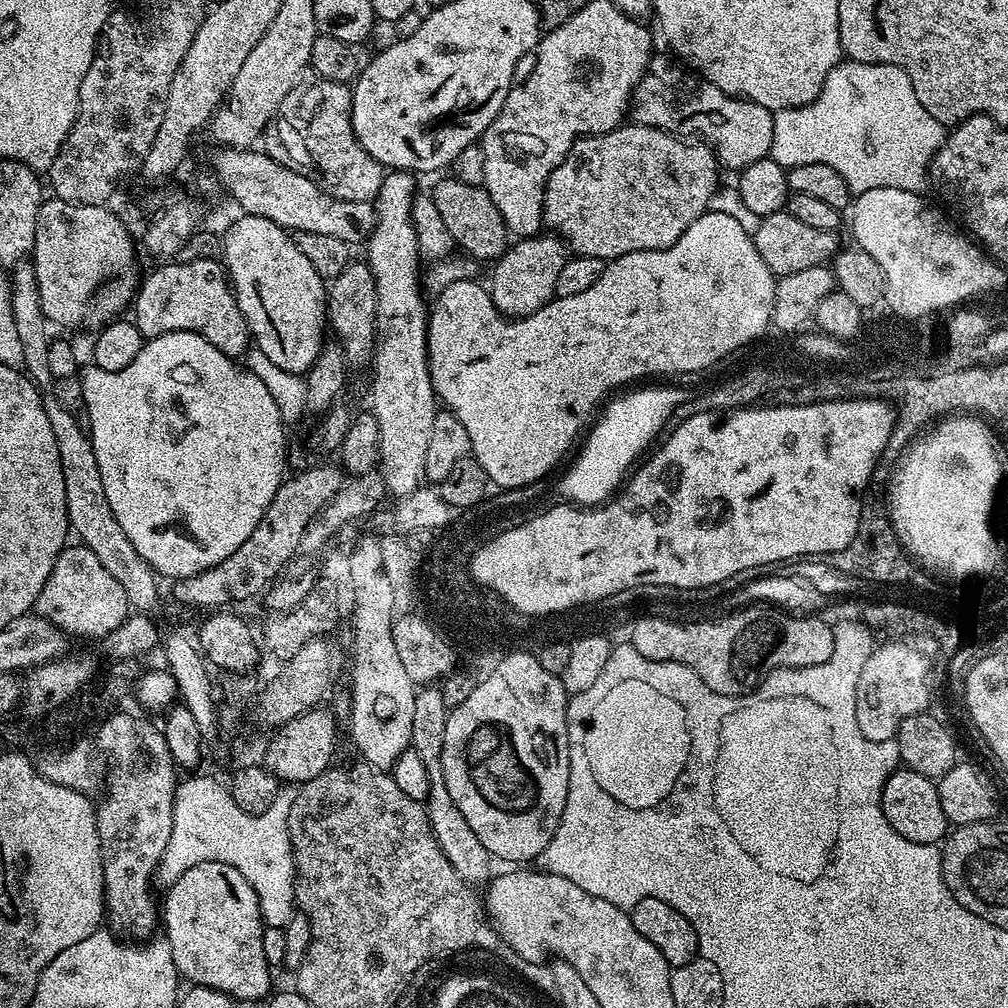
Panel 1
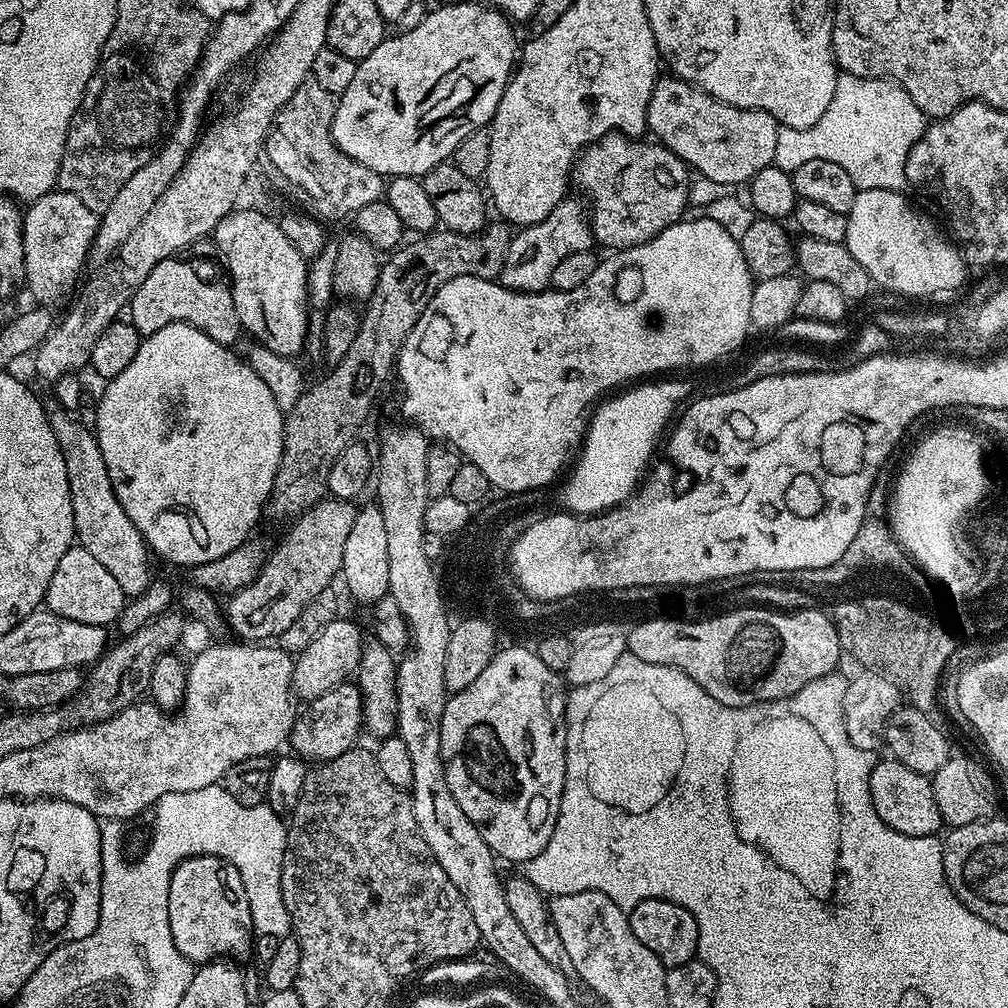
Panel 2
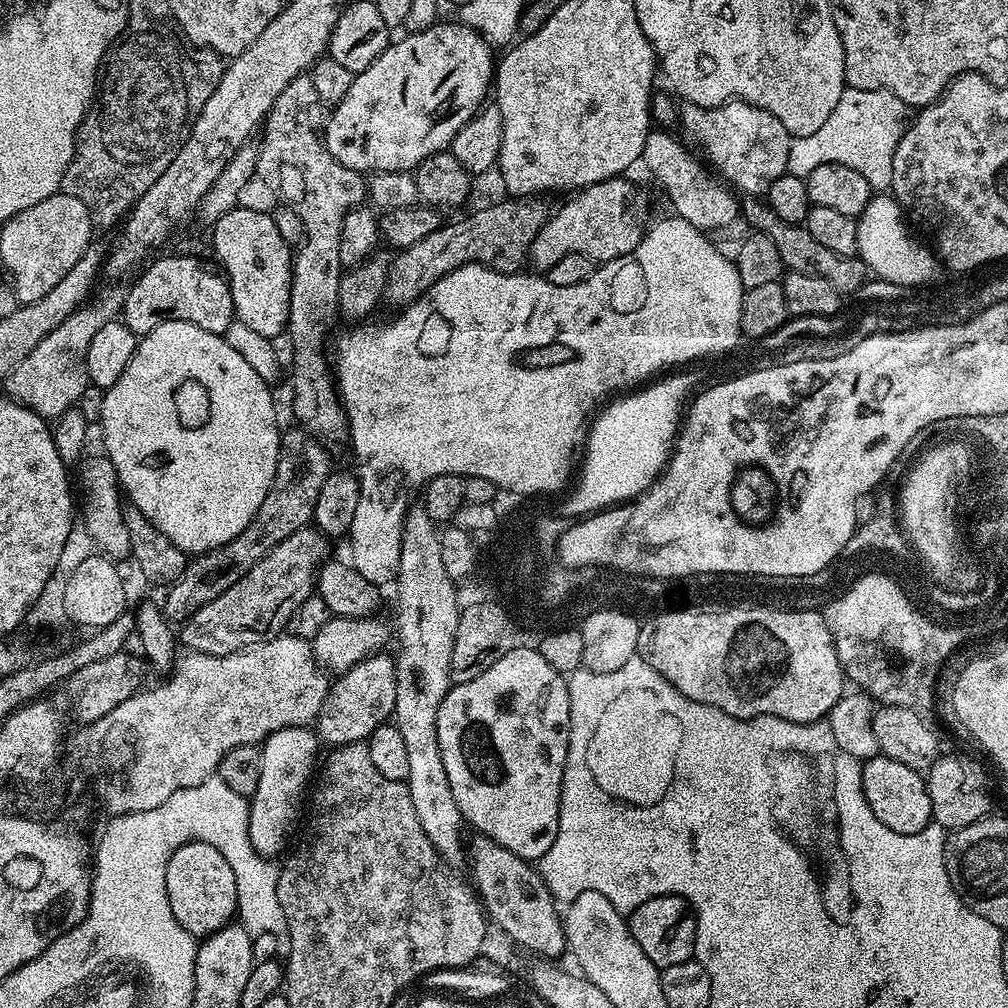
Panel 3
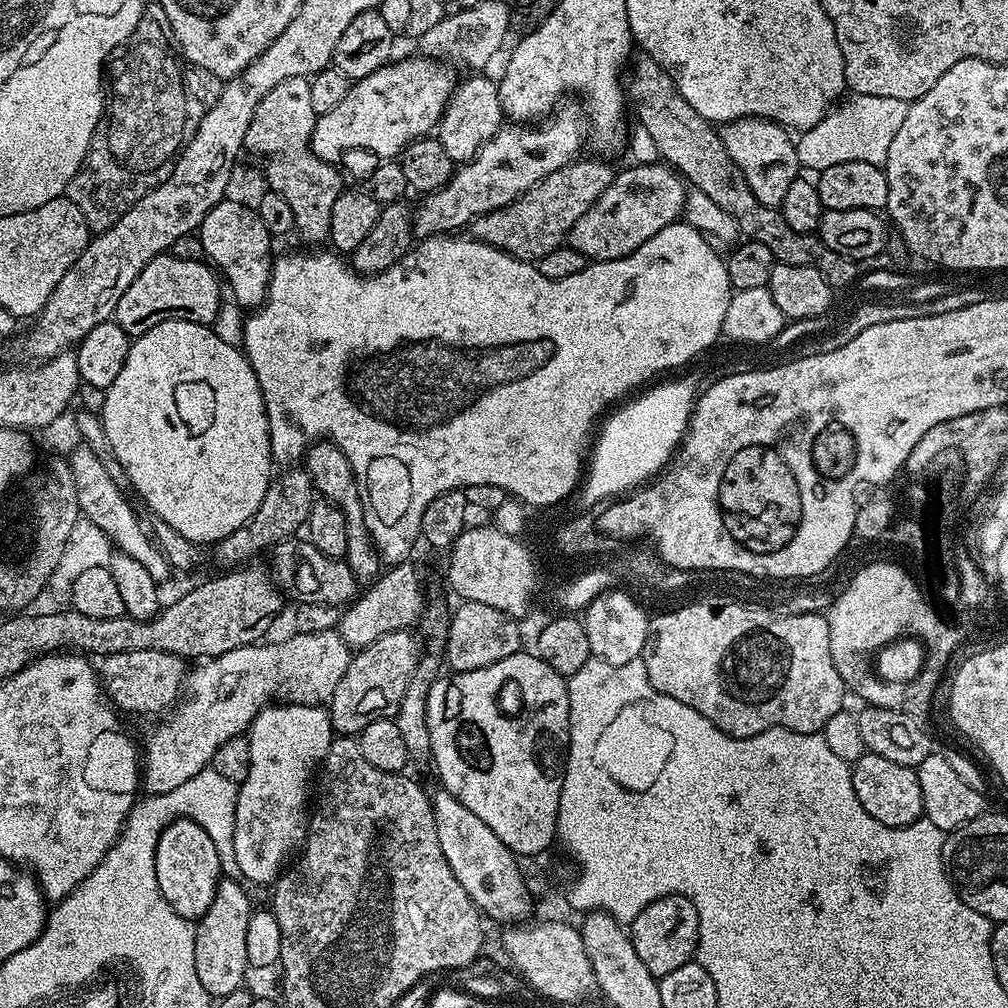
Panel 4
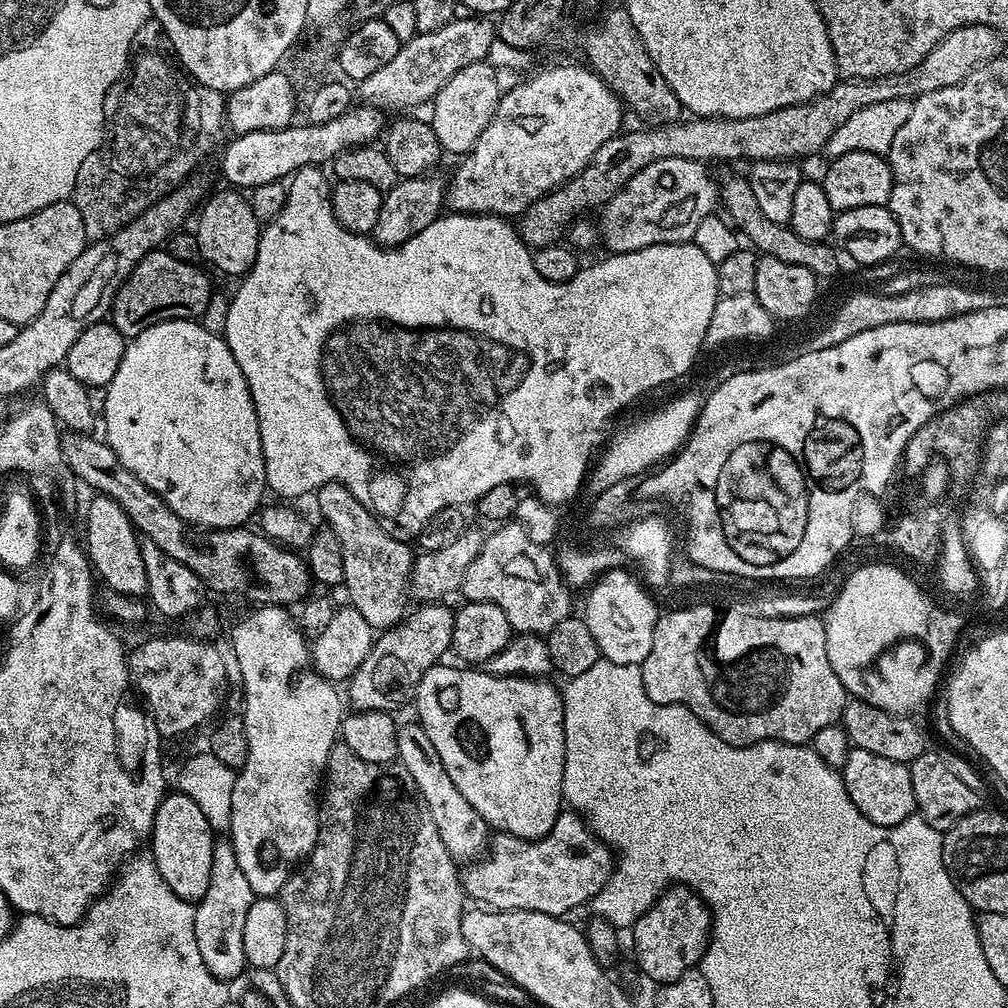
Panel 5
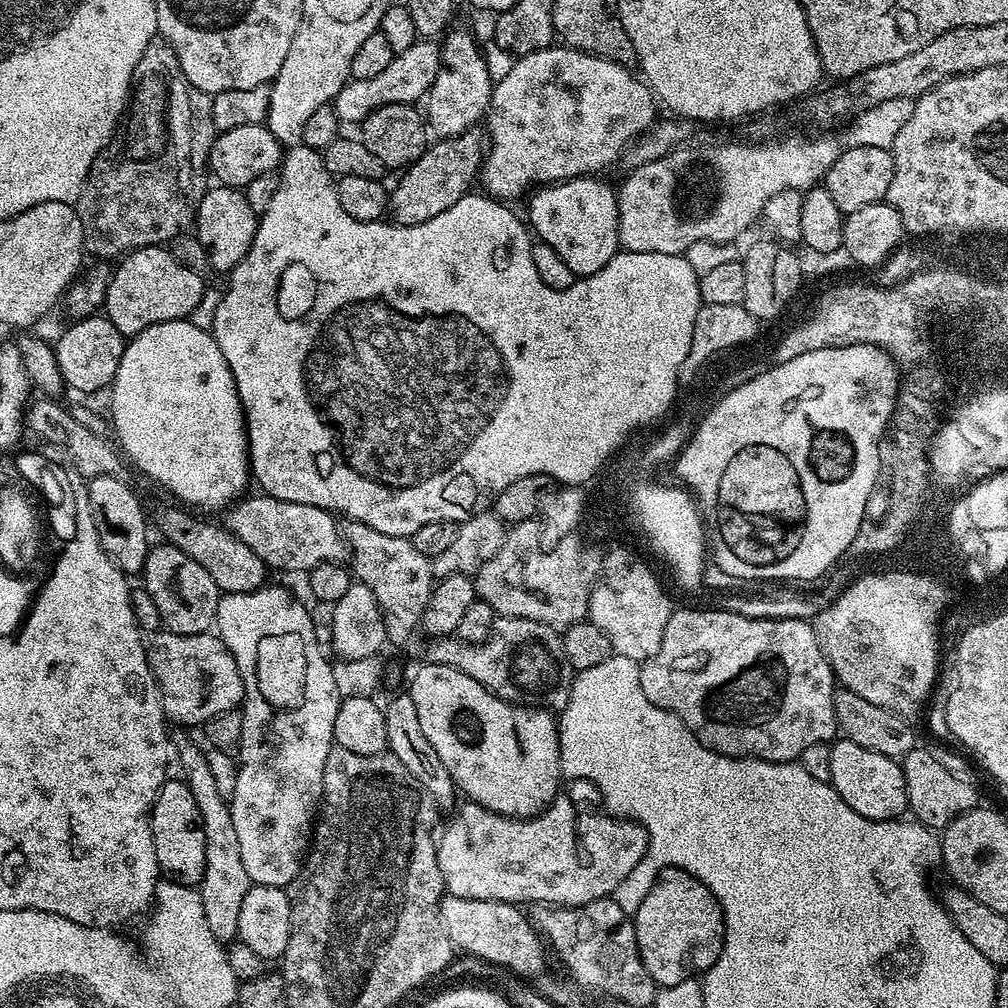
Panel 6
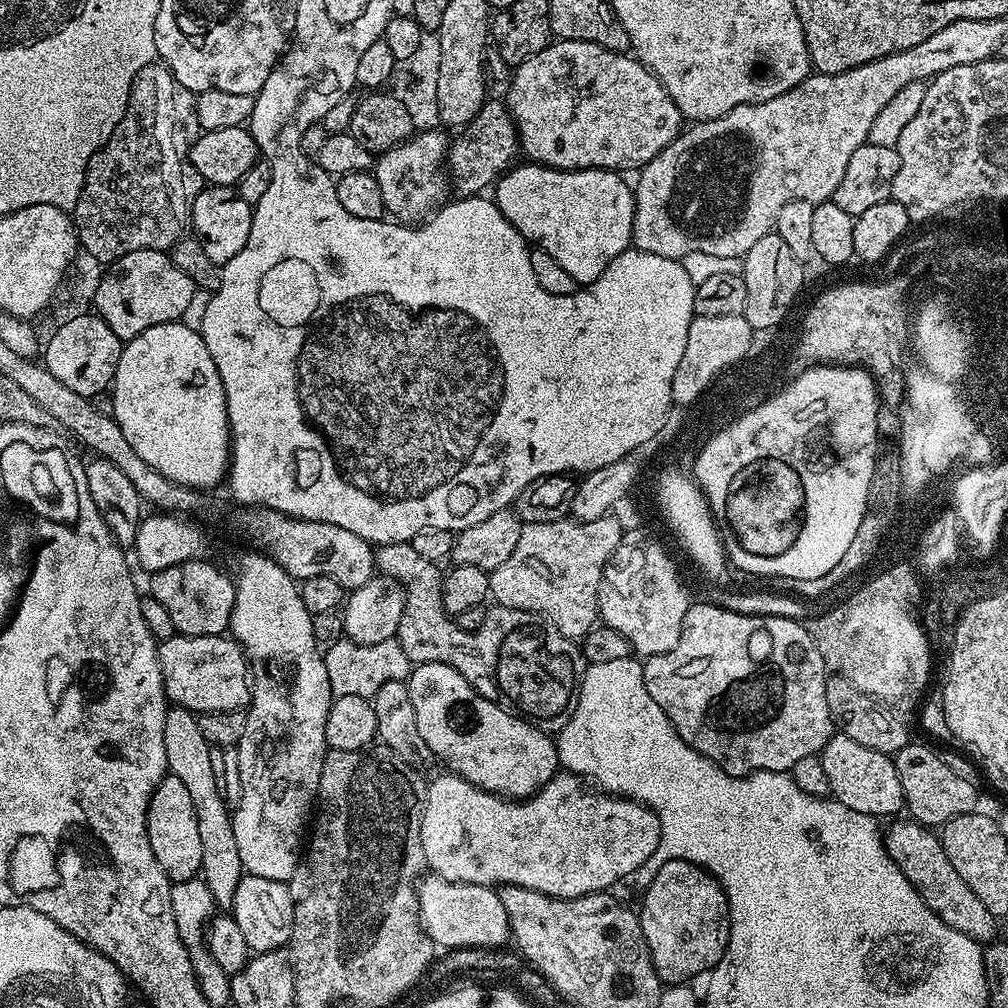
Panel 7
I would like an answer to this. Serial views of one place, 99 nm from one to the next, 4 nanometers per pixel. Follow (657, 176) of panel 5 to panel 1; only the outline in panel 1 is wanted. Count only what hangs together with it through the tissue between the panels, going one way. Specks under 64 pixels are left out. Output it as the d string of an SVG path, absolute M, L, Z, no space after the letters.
M537 234L517 239L491 265L492 281L486 287L492 293L494 306L501 316L519 318L529 316L546 306L556 296L558 270L568 261L570 252L565 241L555 234Z

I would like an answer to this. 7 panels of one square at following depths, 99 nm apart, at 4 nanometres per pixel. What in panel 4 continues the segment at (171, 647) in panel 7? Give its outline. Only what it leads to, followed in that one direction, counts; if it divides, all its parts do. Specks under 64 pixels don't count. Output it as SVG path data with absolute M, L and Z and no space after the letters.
M130 650L126 654L103 657L101 664L104 665L99 665L98 675L102 687L109 701L121 713L164 711L167 713L181 699L182 689L186 684L185 657L162 650Z

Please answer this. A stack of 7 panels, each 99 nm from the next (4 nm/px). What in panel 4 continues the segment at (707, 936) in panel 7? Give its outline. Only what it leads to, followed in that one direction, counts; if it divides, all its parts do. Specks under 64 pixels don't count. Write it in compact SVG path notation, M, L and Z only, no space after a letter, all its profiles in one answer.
M663 896L638 918L634 918L630 925L630 935L634 942L634 950L638 950L638 958L646 965L646 970L654 977L670 974L670 970L678 970L678 966L693 963L696 954L698 938L698 910L694 910L694 902L685 896Z

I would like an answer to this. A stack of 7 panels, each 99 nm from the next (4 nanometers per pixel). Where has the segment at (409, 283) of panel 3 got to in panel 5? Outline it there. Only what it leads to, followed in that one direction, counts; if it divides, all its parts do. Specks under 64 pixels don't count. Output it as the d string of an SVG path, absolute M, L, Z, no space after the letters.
M971 24L955 28L918 66L914 66L908 72L899 72L893 76L883 76L877 80L850 80L841 79L829 92L824 92L817 96L815 100L807 104L795 104L774 110L770 114L758 114L754 118L688 118L683 122L673 122L671 124L653 124L651 126L640 126L637 132L621 131L619 134L610 137L602 146L598 146L598 154L590 158L590 162L574 178L570 178L560 188L555 188L553 192L548 192L534 206L530 206L524 211L522 219L518 224L520 237L529 248L535 250L542 246L550 246L557 243L567 233L570 225L577 218L585 214L595 213L603 209L605 204L638 174L638 170L646 170L650 162L661 160L662 158L690 158L701 162L713 162L712 160L748 160L755 162L758 160L790 160L799 161L799 156L812 156L815 152L823 153L828 147L828 142L834 130L850 118L850 114L858 114L858 110L864 110L866 106L872 106L874 102L890 102L890 98L902 98L907 100L922 94L930 94L930 90L942 90L946 86L954 86L962 82L974 70L978 70L986 62L998 59L1005 51L1005 37L995 32L990 26L981 24Z

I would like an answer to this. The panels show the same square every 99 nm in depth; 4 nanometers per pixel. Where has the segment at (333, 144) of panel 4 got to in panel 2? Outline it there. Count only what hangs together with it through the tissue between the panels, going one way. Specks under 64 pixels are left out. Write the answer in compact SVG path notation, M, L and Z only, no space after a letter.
M444 4L441 8L433 7L427 16L414 26L414 30L406 30L389 35L380 43L368 57L359 61L354 70L354 78L350 81L344 93L336 101L336 113L332 123L332 137L337 146L354 162L362 162L362 166L370 166L379 176L391 178L393 176L415 176L423 178L427 172L434 170L451 157L452 151L460 145L466 137L475 132L487 129L491 125L494 114L498 110L498 102L502 102L502 94L508 85L508 78L514 71L518 60L518 44L516 48L516 32L513 21L496 8L484 4Z

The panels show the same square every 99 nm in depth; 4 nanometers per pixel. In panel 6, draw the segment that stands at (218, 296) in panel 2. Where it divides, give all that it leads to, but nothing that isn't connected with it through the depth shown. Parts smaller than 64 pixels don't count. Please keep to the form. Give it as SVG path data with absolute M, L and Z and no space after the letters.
M164 246L135 248L117 264L120 265L113 267L108 277L102 312L126 338L136 336L152 324L191 317L206 287L201 273L186 270L186 266L182 266Z

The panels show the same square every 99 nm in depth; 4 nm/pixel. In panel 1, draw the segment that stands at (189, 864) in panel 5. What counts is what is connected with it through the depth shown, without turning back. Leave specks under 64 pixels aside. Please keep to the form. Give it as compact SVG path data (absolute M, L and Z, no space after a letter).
M198 862L198 866L190 866L190 870L186 870L186 874L182 874L182 878L178 878L178 882L170 885L167 892L168 897L165 900L163 897L162 900L162 928L168 931L165 932L166 938L170 942L170 950L174 954L174 966L181 977L185 981L192 980L188 982L201 988L213 988L219 992L224 992L236 1002L260 999L260 1001L263 1001L273 991L272 976L274 976L274 972L266 962L266 954L262 954L262 934L266 925L258 906L258 894L254 894L250 882L246 882L246 878L242 878L242 874L238 874L238 870L234 870L234 866L229 864L223 864L222 862Z

